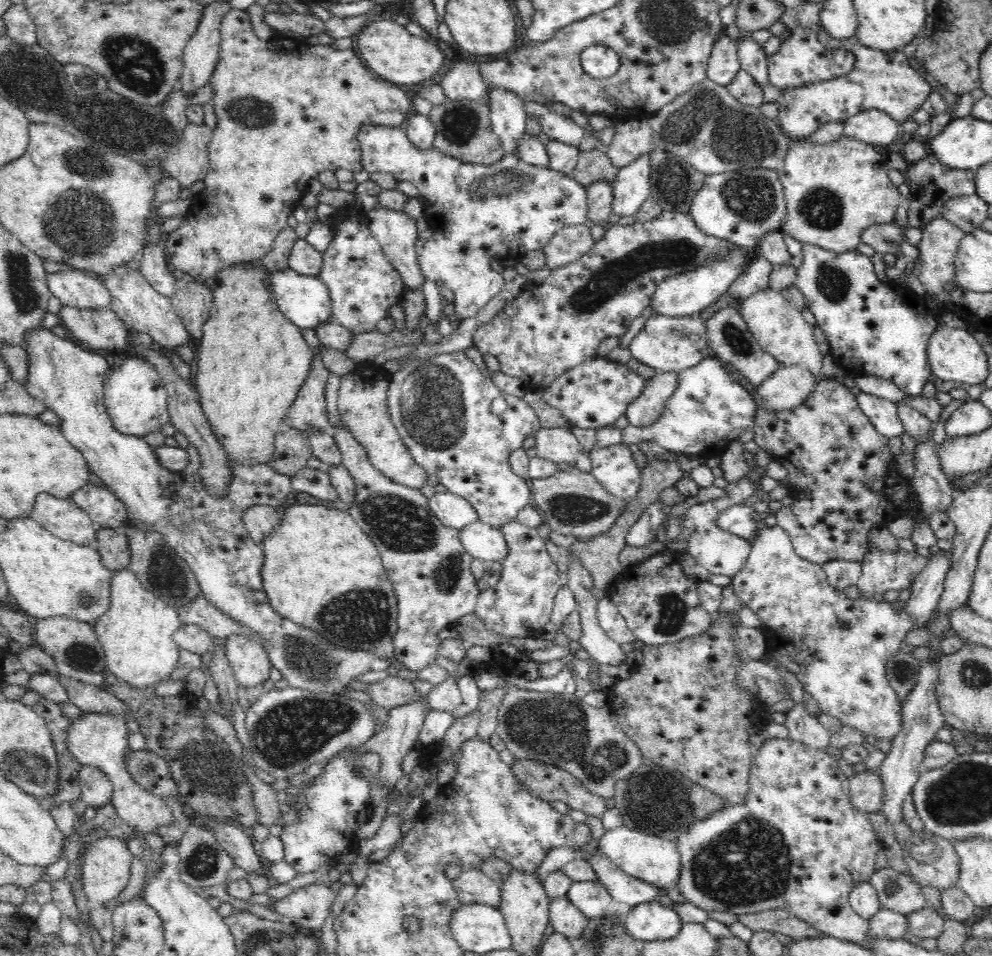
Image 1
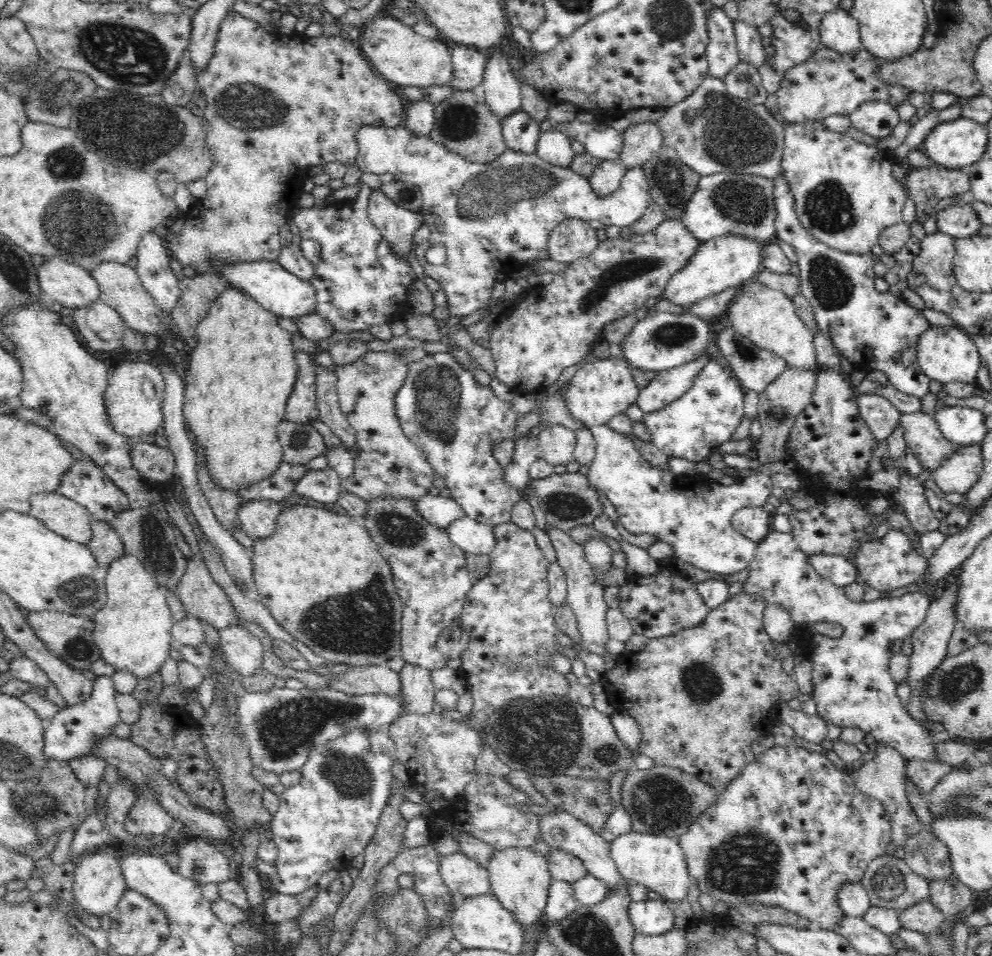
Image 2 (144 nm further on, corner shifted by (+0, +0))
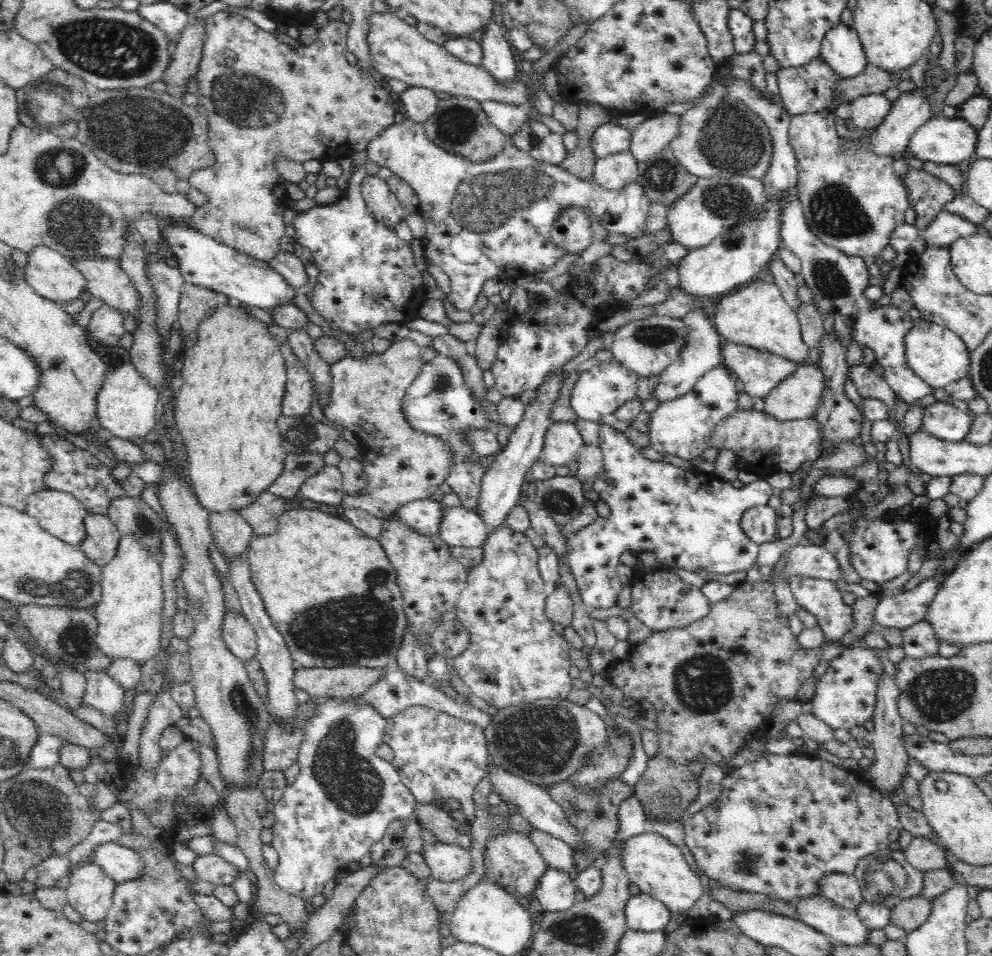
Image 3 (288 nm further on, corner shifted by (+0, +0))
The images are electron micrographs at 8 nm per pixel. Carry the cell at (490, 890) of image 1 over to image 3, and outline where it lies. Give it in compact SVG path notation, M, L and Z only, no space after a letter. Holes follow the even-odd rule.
M446 842L424 844L422 856L426 868L432 872L432 880L442 882L444 886L468 876L474 864L468 848L446 844Z

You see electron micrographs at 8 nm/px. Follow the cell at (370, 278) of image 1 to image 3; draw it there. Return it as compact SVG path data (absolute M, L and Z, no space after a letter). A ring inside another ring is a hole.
M356 164L352 170L352 180L348 192L344 192L338 200L328 204L318 204L306 212L296 212L292 222L296 230L296 244L308 248L316 258L316 264L322 268L320 286L310 292L310 304L330 322L332 328L340 328L350 334L358 334L364 330L374 330L378 324L408 324L420 318L420 304L426 300L428 288L422 280L422 270L416 266L416 256L410 248L410 242L402 240L392 226L386 226L370 214L368 204L362 196L362 180L366 178L366 164Z

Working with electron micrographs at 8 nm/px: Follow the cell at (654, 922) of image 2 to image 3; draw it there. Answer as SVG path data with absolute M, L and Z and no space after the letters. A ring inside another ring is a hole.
M632 896L626 902L626 924L628 930L638 930L644 934L664 932L670 924L672 916L666 906L652 896Z

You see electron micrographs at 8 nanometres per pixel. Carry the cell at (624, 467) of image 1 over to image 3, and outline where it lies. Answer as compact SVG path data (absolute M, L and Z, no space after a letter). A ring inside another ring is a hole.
M602 424L602 452L604 452L604 474L592 482L592 490L600 496L602 502L608 504L610 514L598 516L592 524L576 532L566 542L566 554L568 554L568 566L576 578L580 598L586 604L586 608L614 608L618 606L618 594L624 588L618 578L618 558L622 554L632 554L640 558L642 554L654 554L658 568L670 570L678 566L680 570L704 576L728 576L734 572L748 572L752 566L756 566L760 546L752 542L746 532L742 530L742 516L746 510L754 506L766 506L772 498L772 486L764 478L752 484L746 484L744 488L734 488L732 482L722 482L716 474L704 474L694 470L688 470L684 466L674 466L664 460L650 460L644 458L636 446L628 438L624 438L624 432L618 432L614 428L608 428Z

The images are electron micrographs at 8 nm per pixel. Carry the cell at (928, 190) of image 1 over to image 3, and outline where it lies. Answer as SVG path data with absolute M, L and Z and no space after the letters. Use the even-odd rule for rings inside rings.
M910 168L910 172L902 176L902 182L908 192L908 200L918 216L916 226L920 228L920 232L924 232L936 220L944 204L956 198L952 186L948 186L944 180L932 176L926 170Z

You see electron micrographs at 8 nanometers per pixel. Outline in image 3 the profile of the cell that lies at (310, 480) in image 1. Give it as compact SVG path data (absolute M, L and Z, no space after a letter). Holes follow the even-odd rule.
M326 466L320 474L306 480L306 484L300 490L300 496L304 500L338 506L342 504L344 492L344 476L340 472L340 466Z

